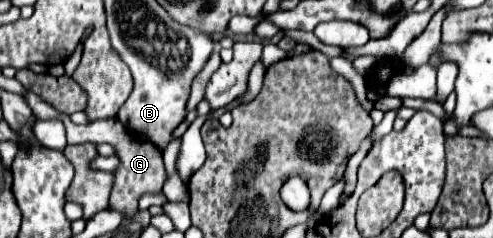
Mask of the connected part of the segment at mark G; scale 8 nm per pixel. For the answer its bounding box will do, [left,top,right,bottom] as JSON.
[25,92,165,218]

